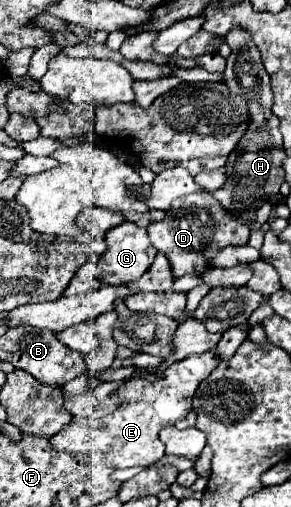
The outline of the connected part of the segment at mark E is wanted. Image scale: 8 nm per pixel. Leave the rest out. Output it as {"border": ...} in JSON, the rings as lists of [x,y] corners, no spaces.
{"border":[[[206,351],[202,355],[190,355],[178,363],[172,363],[166,367],[166,371],[156,371],[156,381],[146,381],[140,375],[130,377],[114,391],[120,399],[120,405],[114,413],[102,419],[72,421],[58,431],[50,443],[56,451],[66,451],[72,455],[90,455],[100,451],[104,453],[104,463],[114,469],[148,467],[164,457],[164,445],[160,439],[156,439],[160,429],[182,421],[190,413],[192,397],[198,385],[214,371],[218,363],[220,361],[216,359],[214,351]]]}

